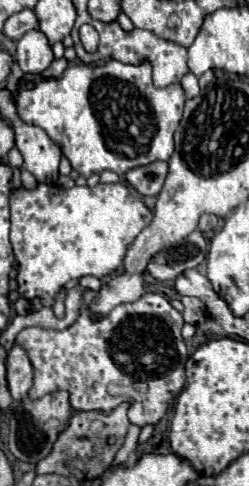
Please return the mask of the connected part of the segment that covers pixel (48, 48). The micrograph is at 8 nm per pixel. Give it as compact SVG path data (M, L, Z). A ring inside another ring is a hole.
M38 28L26 32L18 40L16 64L22 72L40 74L50 66L52 60L54 60L52 44L46 40L46 36L42 36L42 32L38 32Z

